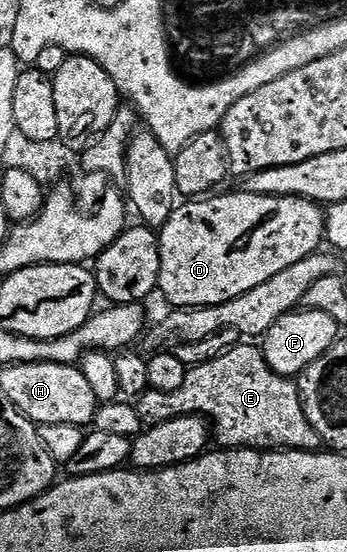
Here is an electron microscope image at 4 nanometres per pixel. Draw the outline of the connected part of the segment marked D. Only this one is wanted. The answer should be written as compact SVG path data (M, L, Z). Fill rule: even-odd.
M238 190L226 196L213 194L208 198L193 198L174 208L171 218L159 229L159 282L160 295L170 300L174 309L202 308L239 298L247 290L275 278L279 270L295 266L295 262L318 251L325 240L325 212L313 200L294 196L260 196L254 192Z

